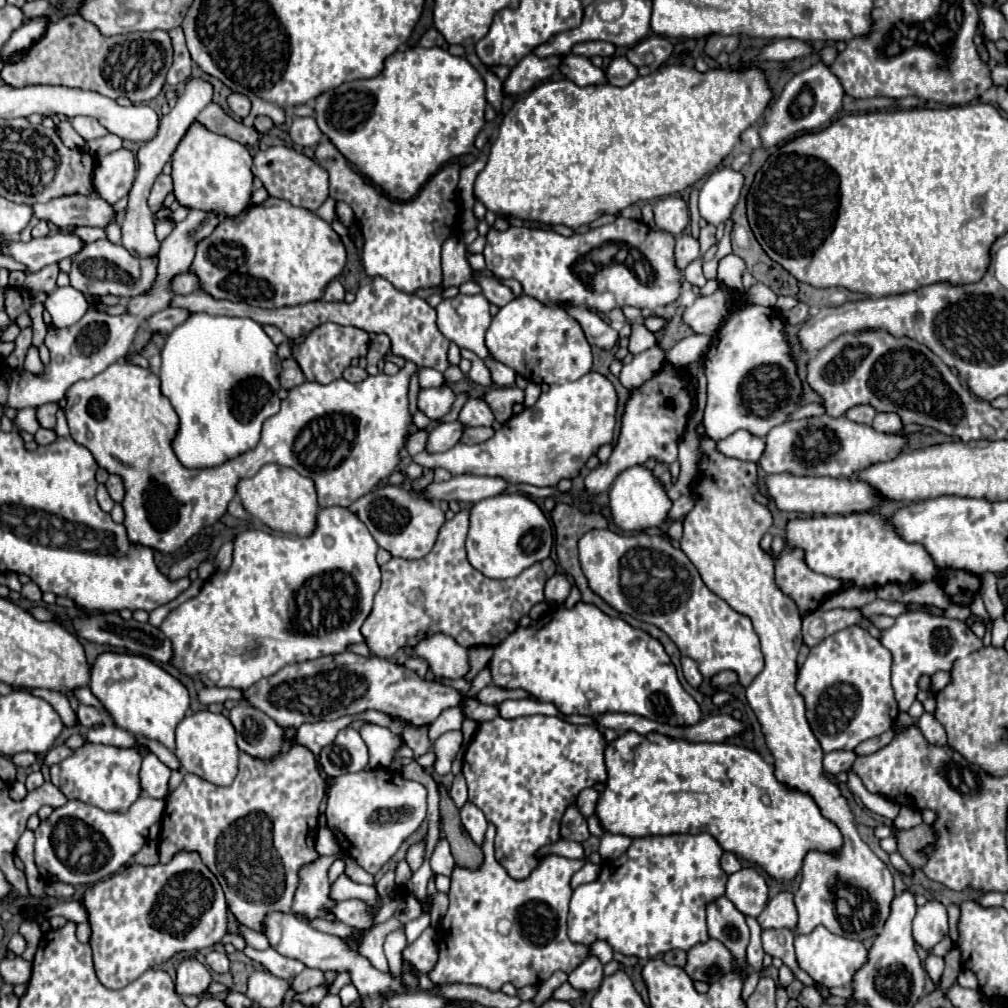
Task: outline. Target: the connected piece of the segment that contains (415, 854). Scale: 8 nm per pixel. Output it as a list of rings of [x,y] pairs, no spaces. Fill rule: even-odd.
[[[421,838],[417,844],[413,844],[413,846],[407,848],[405,860],[407,860],[407,864],[411,866],[413,872],[423,864],[423,860],[425,860],[425,838]]]

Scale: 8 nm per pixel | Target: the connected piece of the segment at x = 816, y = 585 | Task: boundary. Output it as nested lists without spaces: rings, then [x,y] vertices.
[[[789,544],[783,546],[783,550],[779,554],[775,554],[771,548],[765,550],[771,560],[773,560],[773,566],[775,566],[775,584],[781,588],[781,592],[785,596],[789,596],[795,604],[797,604],[797,610],[799,610],[799,616],[801,618],[807,618],[809,614],[813,614],[823,600],[827,600],[829,596],[833,596],[835,592],[841,592],[845,588],[843,580],[839,578],[829,578],[829,576],[823,576],[823,574],[817,574],[813,572],[807,564],[805,564],[805,558],[803,558],[803,550],[799,548],[791,548]]]

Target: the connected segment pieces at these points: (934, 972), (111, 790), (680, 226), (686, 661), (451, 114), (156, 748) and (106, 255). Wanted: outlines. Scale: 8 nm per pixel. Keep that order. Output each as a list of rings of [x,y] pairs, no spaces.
[[[929,954],[925,960],[923,960],[923,966],[925,966],[925,972],[929,974],[929,978],[933,980],[935,988],[939,988],[939,982],[941,982],[941,974],[943,974],[943,958],[941,956],[935,956],[935,954]]]
[[[85,744],[73,756],[51,766],[51,782],[69,798],[97,806],[105,812],[127,810],[141,794],[139,768],[141,754],[137,750],[123,750],[103,744]]]
[[[681,196],[661,198],[653,206],[653,214],[655,214],[655,224],[661,230],[675,234],[675,236],[681,234],[689,224],[689,208]]]
[[[681,658],[681,664],[683,664],[683,676],[685,680],[693,686],[693,688],[699,688],[701,682],[703,682],[703,676],[697,668],[697,662],[691,660],[691,658]]]
[[[409,48],[395,52],[385,60],[379,76],[355,80],[321,94],[315,102],[315,116],[321,132],[337,146],[337,150],[357,166],[357,170],[379,186],[389,198],[407,202],[447,160],[475,152],[475,136],[485,124],[485,82],[481,74],[459,56],[451,56],[443,48]]]
[[[139,738],[139,742],[143,742],[169,770],[181,770],[181,766],[179,766],[179,760],[175,758],[175,754],[171,752],[171,750],[167,750],[163,744],[159,744],[159,742],[151,742],[151,740],[145,740],[145,738]]]
[[[107,238],[97,240],[93,244],[87,244],[83,252],[79,252],[73,260],[73,268],[69,272],[71,286],[81,292],[91,292],[97,296],[121,296],[121,298],[133,298],[139,294],[147,294],[157,278],[157,264],[159,258],[135,258],[131,256],[123,246],[111,244]]]

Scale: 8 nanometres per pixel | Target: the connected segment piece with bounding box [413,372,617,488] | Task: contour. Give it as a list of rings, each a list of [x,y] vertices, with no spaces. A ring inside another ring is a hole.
[[[589,372],[575,382],[563,382],[541,394],[539,400],[521,414],[511,416],[495,434],[481,444],[455,444],[447,452],[413,456],[423,468],[445,468],[451,474],[497,476],[509,484],[557,486],[561,480],[573,480],[585,468],[589,456],[597,454],[599,446],[613,442],[617,412],[617,392],[609,378],[599,372]]]

